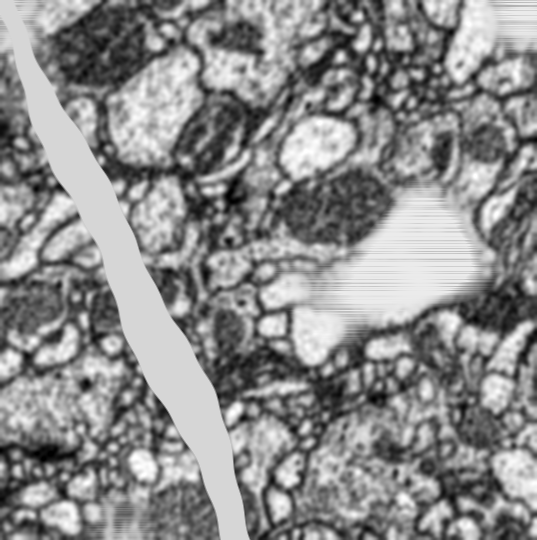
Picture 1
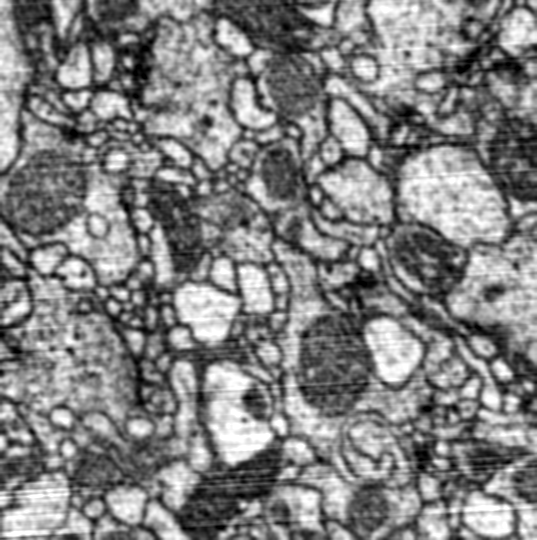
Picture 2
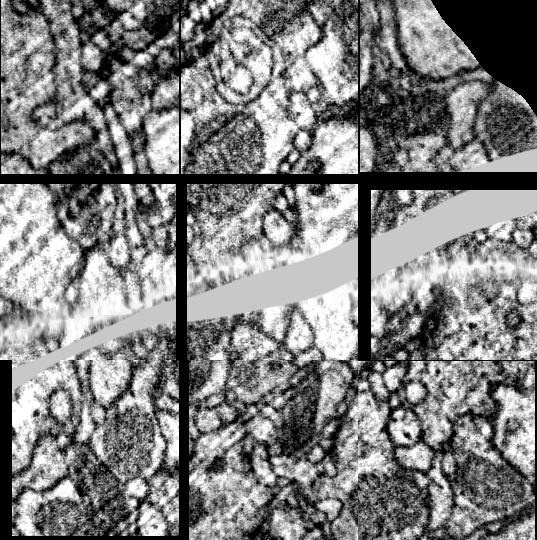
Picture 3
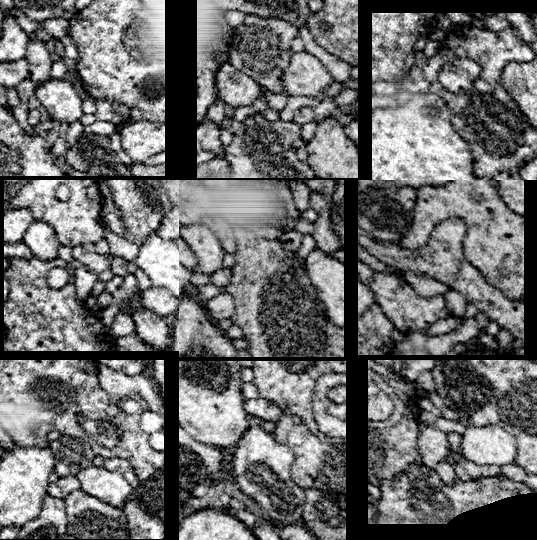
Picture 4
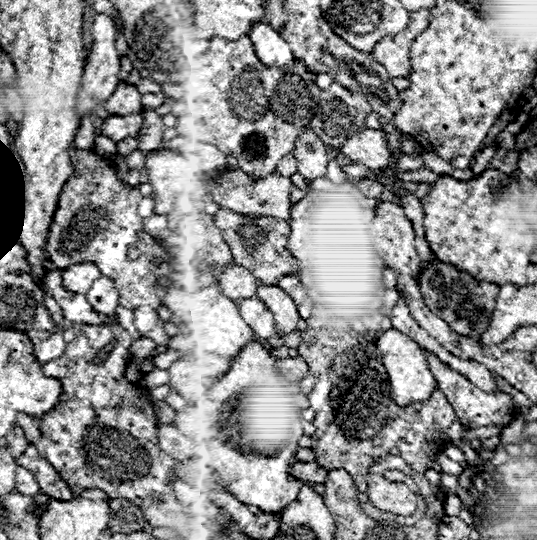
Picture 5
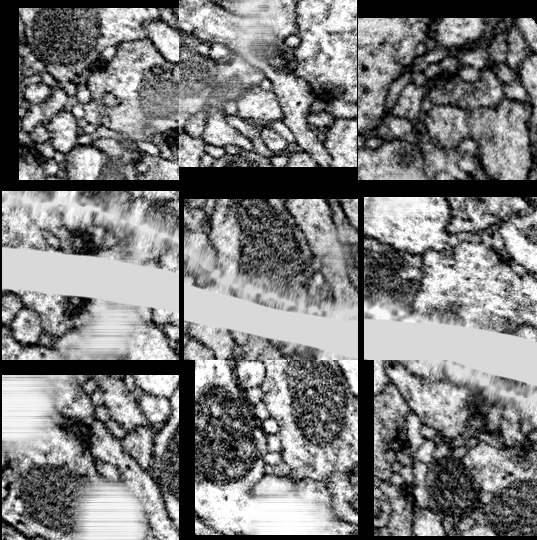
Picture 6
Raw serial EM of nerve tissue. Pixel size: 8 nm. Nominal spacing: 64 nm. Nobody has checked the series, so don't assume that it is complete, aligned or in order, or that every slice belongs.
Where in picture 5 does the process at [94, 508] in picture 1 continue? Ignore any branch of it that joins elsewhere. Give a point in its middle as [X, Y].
[116, 128]

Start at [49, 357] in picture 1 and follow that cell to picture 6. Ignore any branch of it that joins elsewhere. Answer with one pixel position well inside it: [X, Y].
[218, 134]

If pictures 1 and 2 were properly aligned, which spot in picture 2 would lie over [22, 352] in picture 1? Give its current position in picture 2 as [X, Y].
[245, 62]

